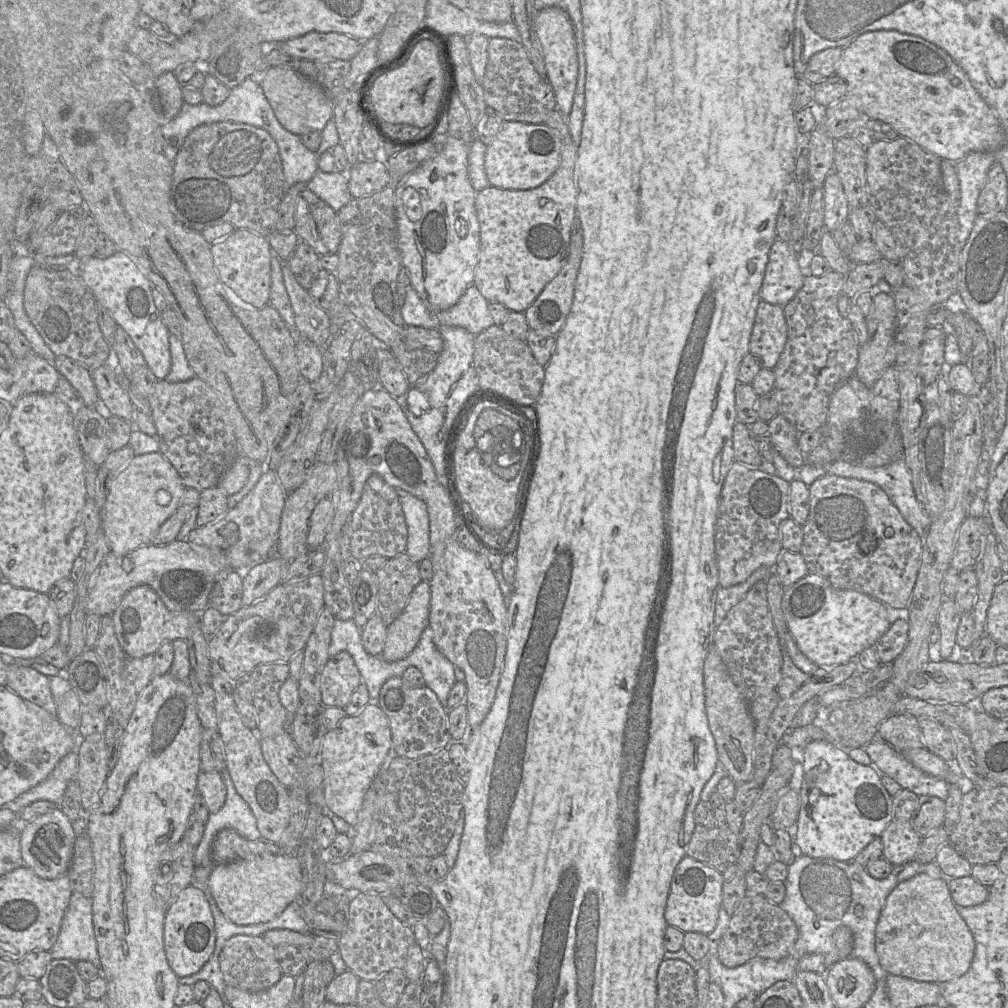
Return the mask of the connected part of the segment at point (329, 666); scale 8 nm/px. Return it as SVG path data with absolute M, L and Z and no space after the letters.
M347 651L329 657L321 675L322 705L344 708L361 682L361 674Z

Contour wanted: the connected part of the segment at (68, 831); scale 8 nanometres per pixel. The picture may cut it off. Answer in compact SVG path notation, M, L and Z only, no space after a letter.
M59 806L28 822L22 822L20 831L20 847L24 865L43 879L56 879L68 874L74 853L76 835L72 822Z

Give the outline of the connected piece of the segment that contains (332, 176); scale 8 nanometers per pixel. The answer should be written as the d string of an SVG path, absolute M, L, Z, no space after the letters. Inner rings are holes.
M318 170L306 187L338 212L352 200L348 187L348 176L341 172Z

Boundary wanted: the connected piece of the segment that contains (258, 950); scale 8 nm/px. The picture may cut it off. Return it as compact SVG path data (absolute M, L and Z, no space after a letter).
M237 934L229 938L219 956L220 970L225 985L248 992L260 992L277 984L283 976L276 956L276 947L266 942L263 936Z

